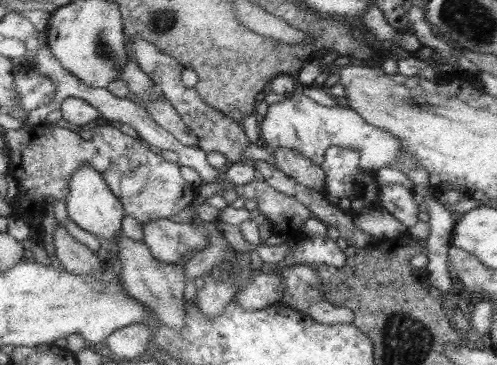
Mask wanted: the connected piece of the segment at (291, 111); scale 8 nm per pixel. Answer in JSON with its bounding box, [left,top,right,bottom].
[259,91,431,189]

